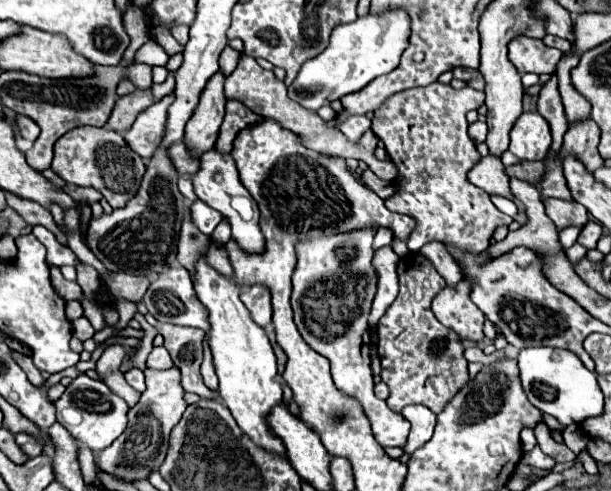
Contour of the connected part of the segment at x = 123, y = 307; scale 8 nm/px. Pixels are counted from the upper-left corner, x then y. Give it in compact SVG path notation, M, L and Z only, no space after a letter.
M121 300L117 303L117 310L120 319L113 325L117 330L127 326L129 321L133 319L134 315L138 312L138 308L134 303L125 300Z

